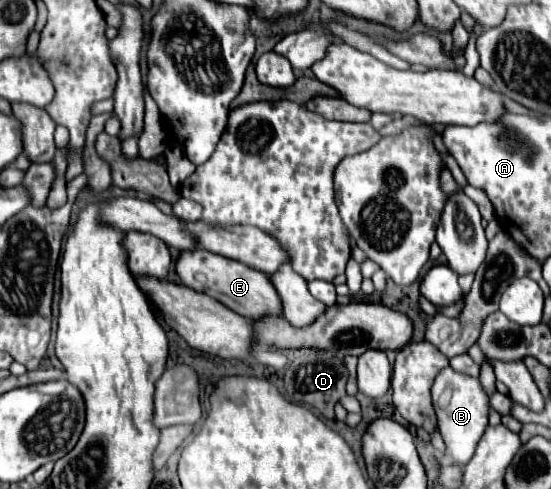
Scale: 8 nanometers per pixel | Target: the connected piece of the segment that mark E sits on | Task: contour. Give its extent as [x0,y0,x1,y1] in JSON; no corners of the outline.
[176,250,282,320]

